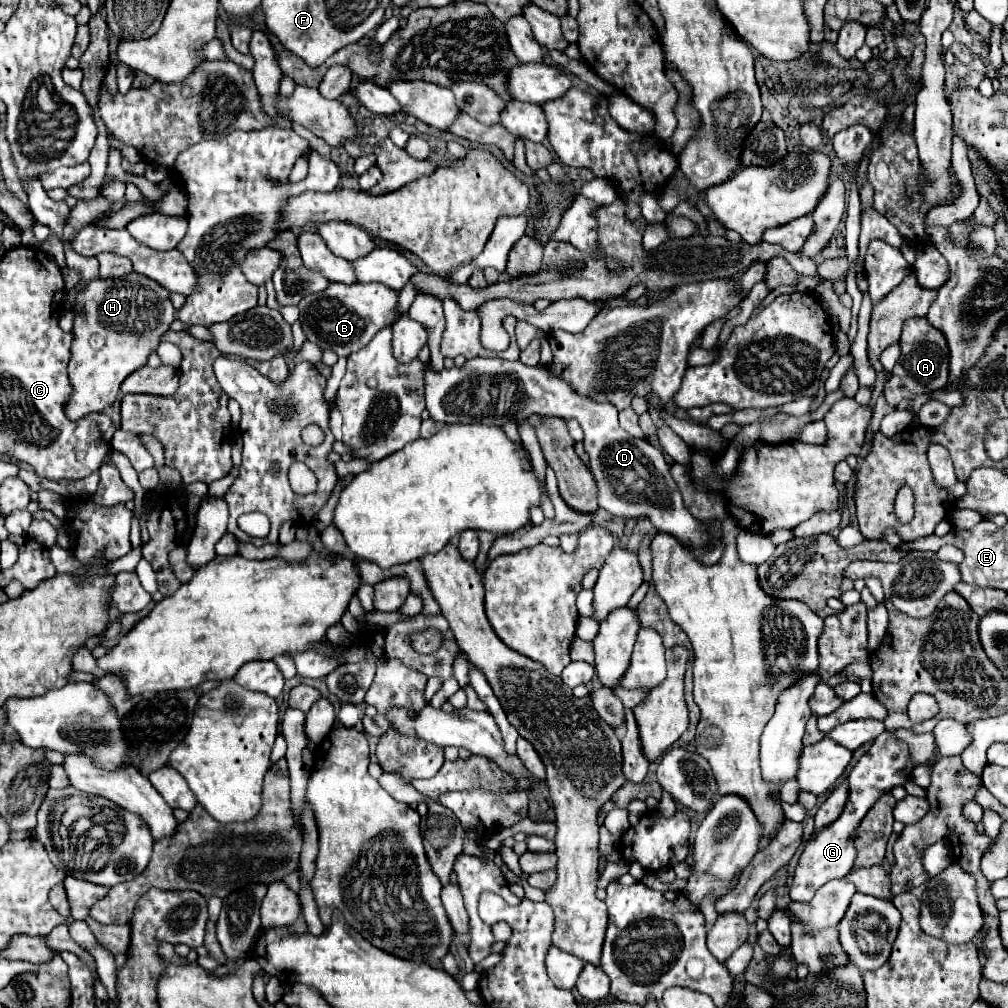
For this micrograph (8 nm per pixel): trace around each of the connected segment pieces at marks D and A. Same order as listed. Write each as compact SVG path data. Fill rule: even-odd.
M426 344L419 353L419 360L425 366L425 400L427 400L427 410L431 414L433 420L443 422L443 424L451 424L451 422L481 422L481 424L491 424L491 426L503 426L509 420L523 420L529 418L531 414L541 414L541 416L549 416L549 414L557 414L559 418L575 418L585 436L587 436L587 444L585 450L591 458L591 472L595 476L597 488L599 488L599 506L605 508L609 514L615 516L627 516L627 518L649 518L653 522L653 528L657 532L665 532L669 536L677 536L677 540L689 548L693 552L693 556L701 562L701 564L715 564L719 562L721 554L723 554L723 544L715 544L715 548L709 552L711 546L711 532L709 526L697 518L693 518L693 514L685 508L681 492L675 484L675 480L669 474L669 466L661 454L661 450L657 450L653 444L649 444L647 440L635 438L629 432L625 432L619 426L617 420L617 408L609 402L595 402L587 396L577 394L569 382L553 376L545 366L525 366L521 362L509 362L509 360L501 360L501 358L475 358L475 360L467 360L461 368L453 366L453 368L443 368L441 372L433 372L431 368L430 351Z
M927 318L919 320L907 320L903 326L901 336L901 356L891 372L891 380L885 384L885 398L895 408L905 398L915 398L919 394L927 394L933 390L939 390L947 382L947 368L949 368L949 348L943 340L943 334L927 322Z

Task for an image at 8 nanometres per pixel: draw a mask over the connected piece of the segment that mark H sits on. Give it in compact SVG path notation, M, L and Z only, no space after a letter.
M131 272L121 278L95 278L91 280L75 298L75 320L73 320L73 344L69 360L69 380L73 384L71 400L65 408L71 420L79 420L89 412L103 412L117 400L121 382L135 370L147 364L149 354L153 354L161 342L161 336L169 332L175 320L175 308L169 300L169 292L155 280Z

